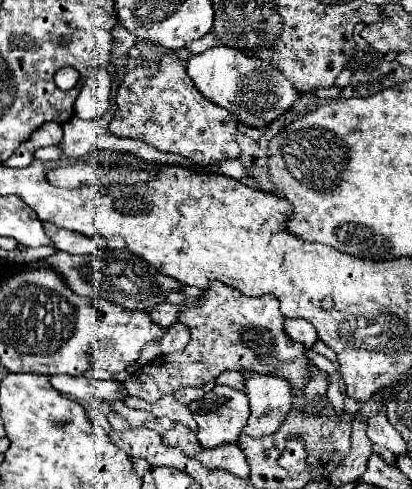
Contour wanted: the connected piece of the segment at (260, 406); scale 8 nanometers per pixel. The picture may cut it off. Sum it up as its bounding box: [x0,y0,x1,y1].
[241,370,291,436]

